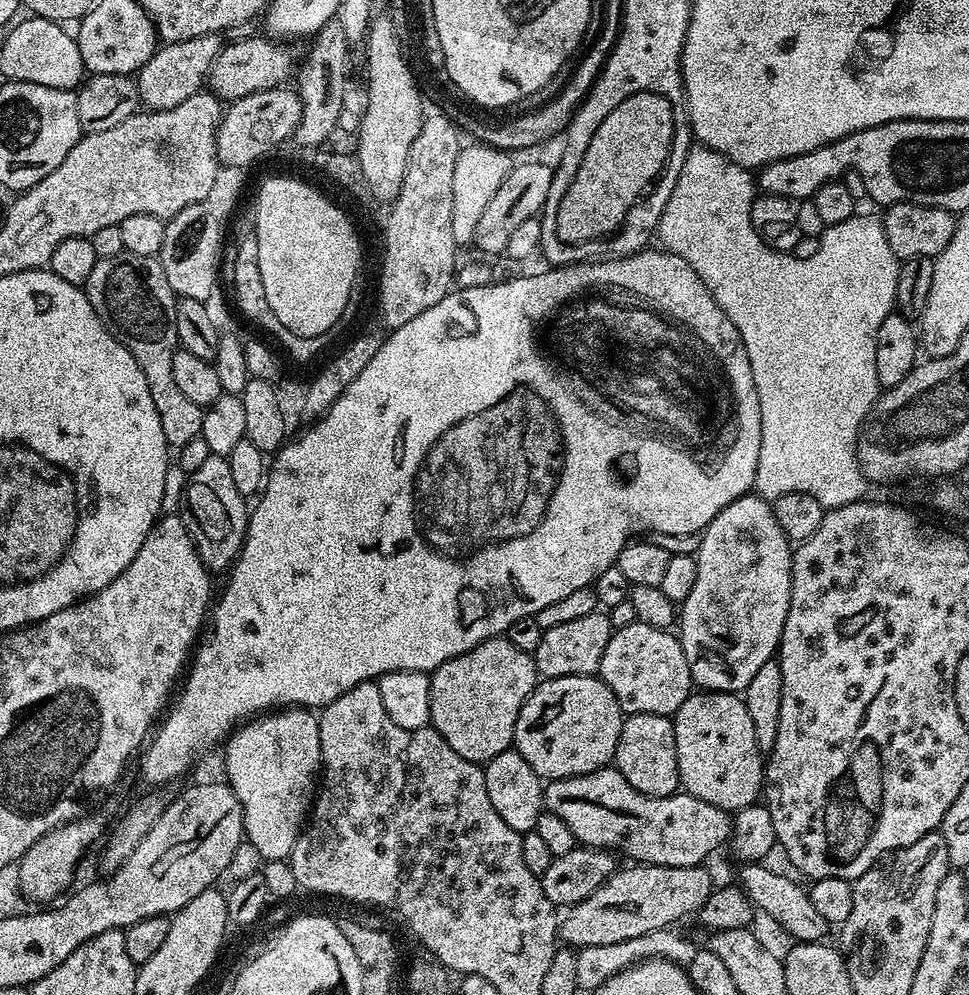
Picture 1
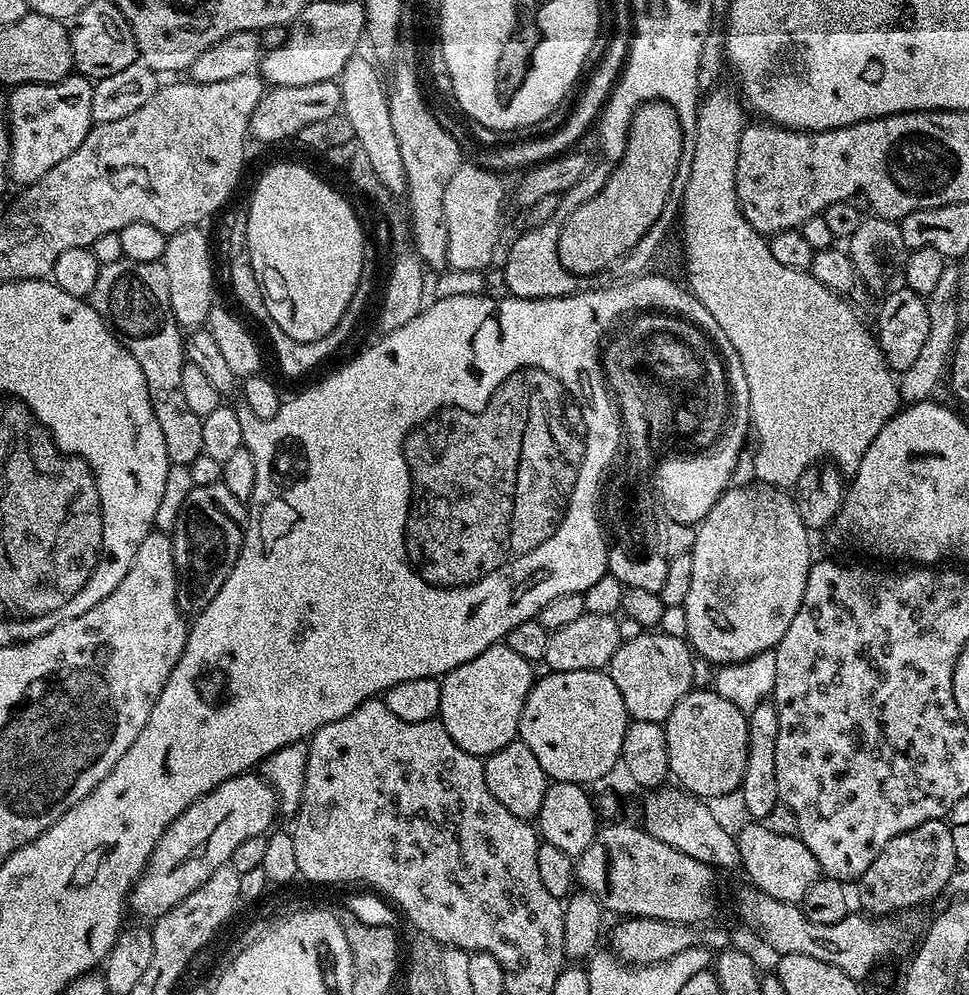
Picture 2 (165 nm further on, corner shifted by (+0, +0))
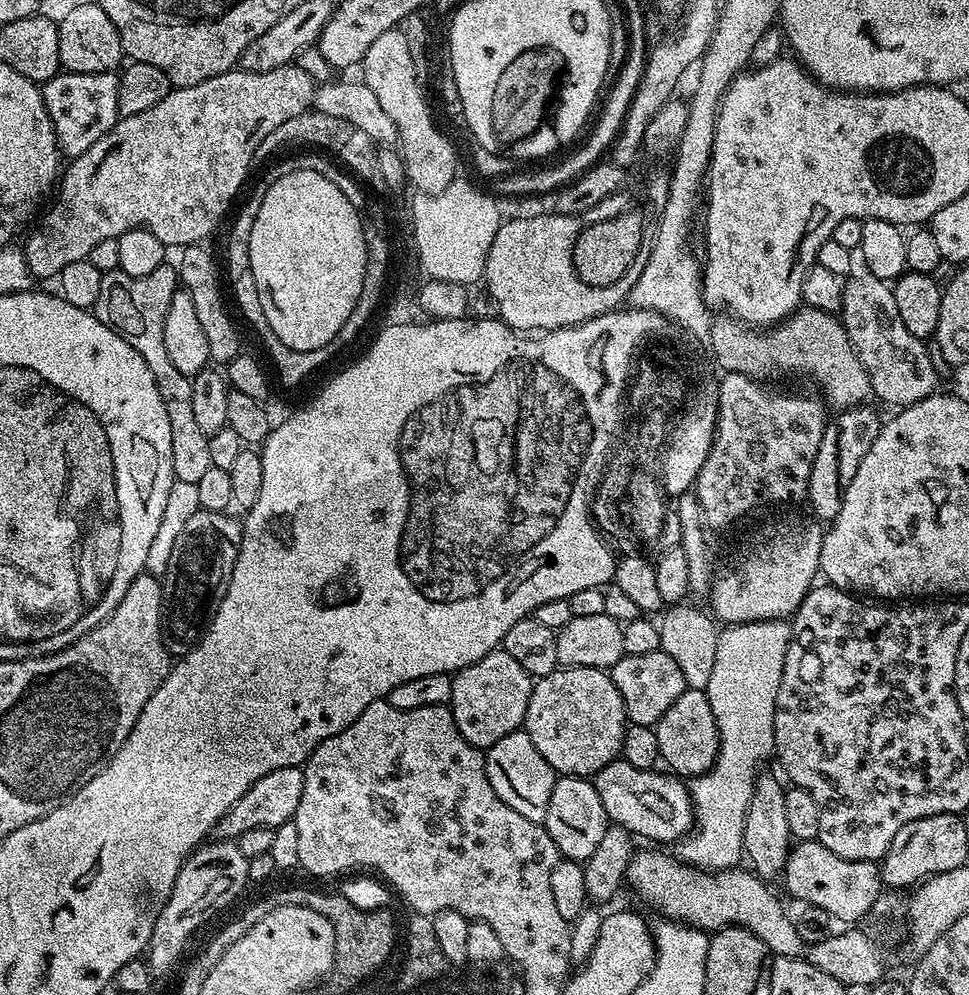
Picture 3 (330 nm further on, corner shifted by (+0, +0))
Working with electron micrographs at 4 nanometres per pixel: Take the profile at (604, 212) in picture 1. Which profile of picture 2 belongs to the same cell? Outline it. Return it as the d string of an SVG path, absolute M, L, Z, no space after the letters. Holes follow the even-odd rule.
M649 100L637 108L634 118L628 127L628 141L622 158L616 163L616 169L610 174L606 186L594 194L586 202L578 204L576 208L563 217L558 234L558 262L567 272L572 273L577 278L592 276L595 272L600 272L603 268L608 268L611 264L619 265L624 257L658 222L658 214L662 214L662 206L666 206L668 199L674 195L672 188L676 184L676 175L681 175L680 159L686 156L686 139L684 127L680 125L678 114L672 109L672 105L664 100Z

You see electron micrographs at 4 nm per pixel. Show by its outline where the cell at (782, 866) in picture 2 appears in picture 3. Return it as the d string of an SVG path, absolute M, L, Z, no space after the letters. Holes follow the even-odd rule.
M819 840L799 841L789 851L782 883L794 899L801 900L801 905L821 908L833 921L841 920L844 926L863 921L860 919L871 913L874 902L882 896L879 863L838 858L834 850L826 850Z

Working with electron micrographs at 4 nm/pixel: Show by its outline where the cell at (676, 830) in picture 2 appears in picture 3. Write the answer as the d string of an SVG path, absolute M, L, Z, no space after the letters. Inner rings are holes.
M617 758L602 766L594 783L598 798L602 798L602 807L613 825L627 829L633 837L645 836L648 840L661 840L671 845L683 840L694 827L692 793L681 777L660 771L630 766L630 762Z

